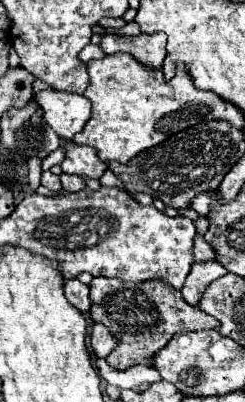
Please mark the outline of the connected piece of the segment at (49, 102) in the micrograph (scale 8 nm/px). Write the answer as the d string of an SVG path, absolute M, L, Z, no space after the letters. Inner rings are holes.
M41 90L35 94L35 102L43 108L43 120L61 138L71 140L91 116L91 102L75 92Z

